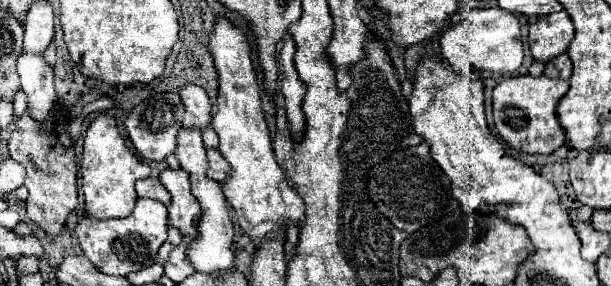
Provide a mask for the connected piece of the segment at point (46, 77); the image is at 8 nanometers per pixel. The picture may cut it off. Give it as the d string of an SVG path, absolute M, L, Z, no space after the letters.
M24 52L20 54L16 66L22 80L22 90L28 96L28 112L36 124L44 124L50 120L56 104L54 72L42 56L28 56Z

